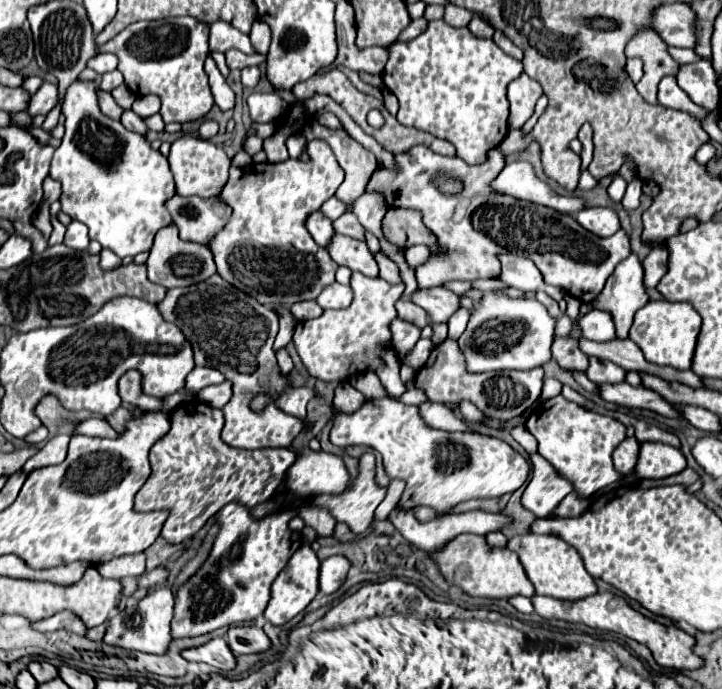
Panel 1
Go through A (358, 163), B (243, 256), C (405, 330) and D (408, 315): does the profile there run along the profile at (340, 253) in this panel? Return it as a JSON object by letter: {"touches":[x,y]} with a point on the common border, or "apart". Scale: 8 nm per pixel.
{"A":"apart","B":{"touches":[332,258]},"C":"apart","D":"apart"}

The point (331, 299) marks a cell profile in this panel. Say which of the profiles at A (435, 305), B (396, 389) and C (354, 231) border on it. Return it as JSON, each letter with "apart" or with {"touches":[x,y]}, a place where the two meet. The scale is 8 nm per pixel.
{"A":"apart","B":{"touches":[346,306]},"C":"apart"}

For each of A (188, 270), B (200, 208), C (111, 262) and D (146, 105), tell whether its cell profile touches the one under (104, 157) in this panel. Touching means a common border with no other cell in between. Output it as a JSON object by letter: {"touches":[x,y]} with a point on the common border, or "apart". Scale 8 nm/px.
{"A":{"touches":[155,234]},"B":{"touches":[168,210]},"C":{"touches":[113,252]},"D":"apart"}

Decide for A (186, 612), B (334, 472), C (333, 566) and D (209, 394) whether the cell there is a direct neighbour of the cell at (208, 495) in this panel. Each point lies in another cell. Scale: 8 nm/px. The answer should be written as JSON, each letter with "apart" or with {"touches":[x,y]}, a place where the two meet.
{"A":{"touches":[233,502]},"B":{"touches":[288,468]},"C":"apart","D":{"touches":[207,403]}}

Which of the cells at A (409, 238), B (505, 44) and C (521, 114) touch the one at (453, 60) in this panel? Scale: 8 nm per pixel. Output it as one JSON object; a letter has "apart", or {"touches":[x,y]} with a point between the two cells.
{"A":{"touches":[476,164]},"B":{"touches":[504,50]},"C":{"touches":[508,100]}}

